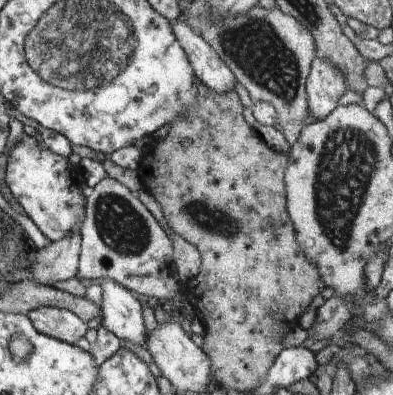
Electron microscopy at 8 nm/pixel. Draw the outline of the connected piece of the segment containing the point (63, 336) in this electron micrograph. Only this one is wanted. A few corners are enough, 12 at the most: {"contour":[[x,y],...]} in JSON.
{"contour":[[40,306],[27,315],[39,332],[69,344],[88,331],[64,308]]}

